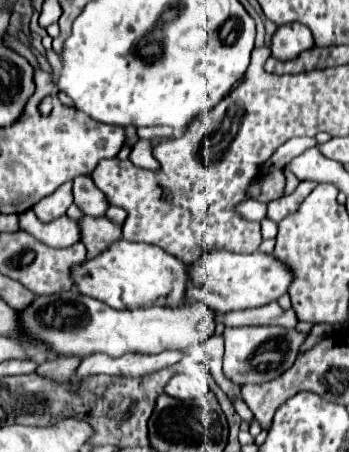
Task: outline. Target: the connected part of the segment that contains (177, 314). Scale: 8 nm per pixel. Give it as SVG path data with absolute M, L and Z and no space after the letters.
M76 290L38 296L26 310L20 312L26 336L44 342L60 356L90 356L102 352L112 358L130 352L158 354L164 350L184 350L192 342L204 342L214 334L214 318L216 310L200 300L186 302L176 308L152 306L142 310L114 310Z

